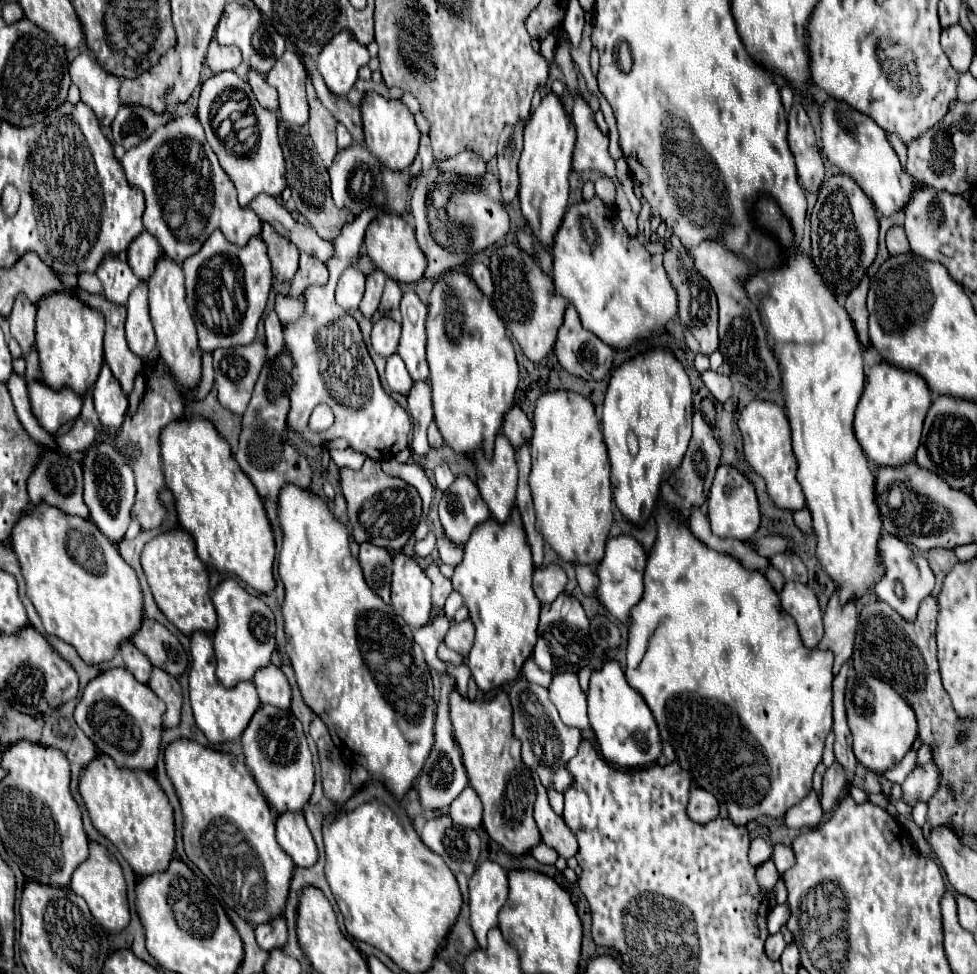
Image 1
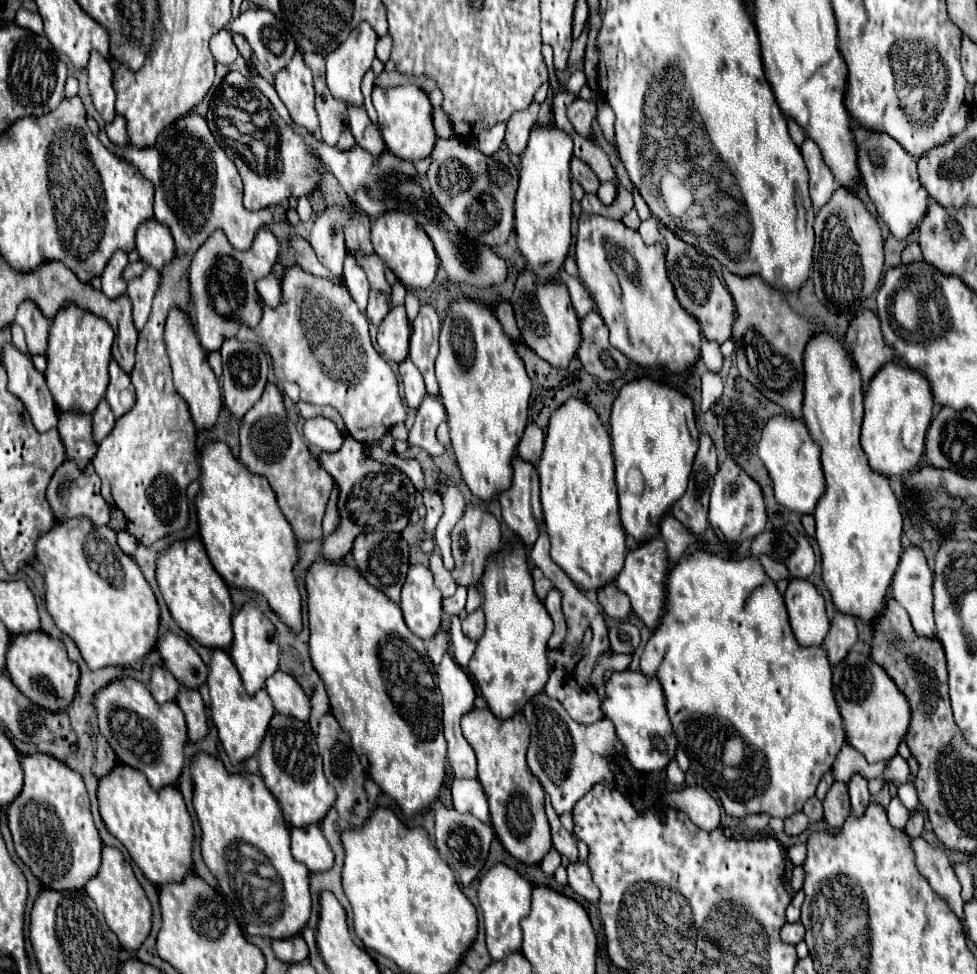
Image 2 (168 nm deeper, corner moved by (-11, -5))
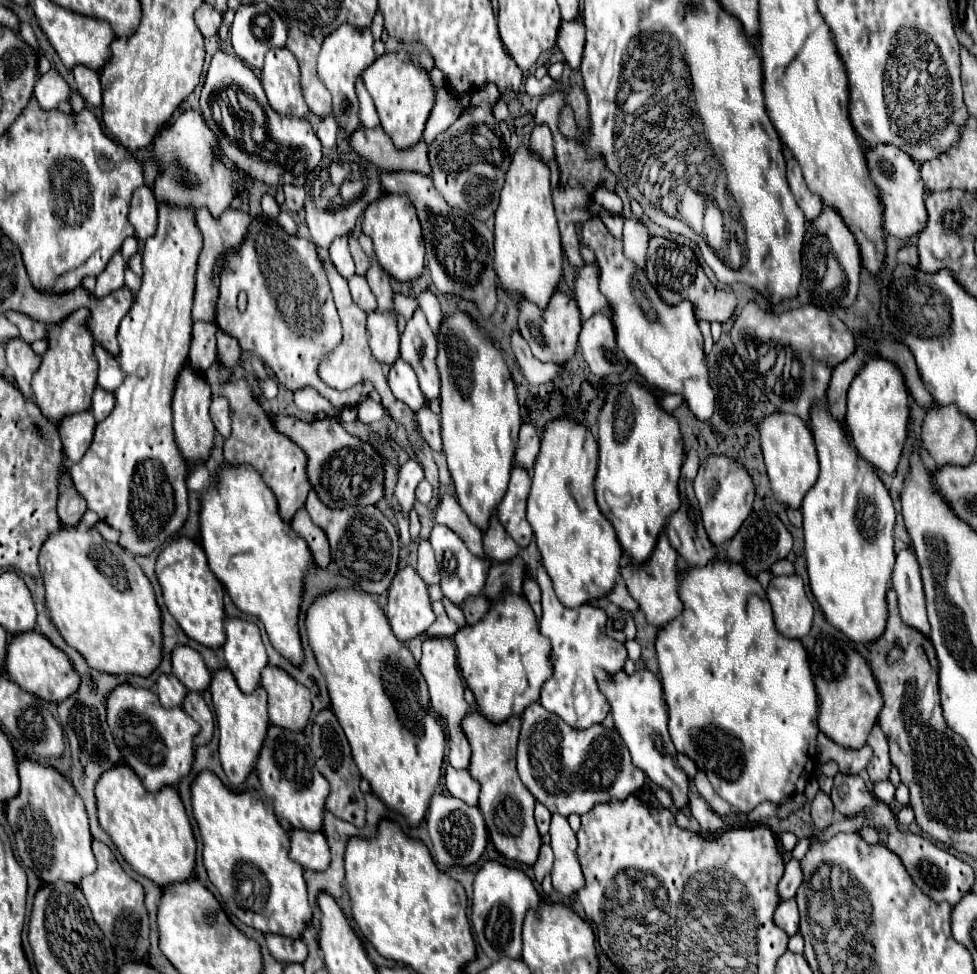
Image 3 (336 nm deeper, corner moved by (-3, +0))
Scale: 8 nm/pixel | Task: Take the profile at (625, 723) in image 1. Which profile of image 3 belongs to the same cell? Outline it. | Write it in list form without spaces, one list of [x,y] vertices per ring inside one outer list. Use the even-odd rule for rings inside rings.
[[[619,671],[615,675],[597,673],[597,683],[601,693],[607,697],[611,705],[611,715],[615,723],[615,731],[619,731],[625,747],[631,753],[633,767],[643,771],[653,783],[667,789],[673,795],[675,807],[681,809],[687,805],[687,775],[681,767],[677,767],[677,749],[673,745],[673,739],[667,729],[667,709],[663,703],[663,691],[661,681],[651,671],[637,671],[633,675],[627,675],[625,671]]]

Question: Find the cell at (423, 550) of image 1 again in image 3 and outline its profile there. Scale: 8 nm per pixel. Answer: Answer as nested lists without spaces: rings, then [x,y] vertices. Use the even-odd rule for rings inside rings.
[[[423,479],[417,487],[417,501],[423,503],[423,505],[429,505],[429,501],[433,499],[433,487],[429,485],[427,479]]]

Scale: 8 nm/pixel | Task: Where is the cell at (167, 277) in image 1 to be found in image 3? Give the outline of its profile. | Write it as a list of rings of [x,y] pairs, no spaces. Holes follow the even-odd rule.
[[[185,363],[177,375],[177,385],[173,393],[173,427],[175,427],[175,441],[189,465],[205,461],[213,445],[215,425],[209,417],[209,405],[211,405],[211,387],[207,379],[201,377],[201,373],[195,371],[189,363]]]

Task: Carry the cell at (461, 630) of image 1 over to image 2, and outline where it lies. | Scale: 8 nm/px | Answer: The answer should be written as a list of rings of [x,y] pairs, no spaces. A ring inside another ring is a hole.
[[[477,608],[475,612],[467,614],[467,618],[463,620],[463,632],[473,638],[473,640],[479,640],[483,636],[483,630],[485,630],[485,618],[483,618],[483,610]]]

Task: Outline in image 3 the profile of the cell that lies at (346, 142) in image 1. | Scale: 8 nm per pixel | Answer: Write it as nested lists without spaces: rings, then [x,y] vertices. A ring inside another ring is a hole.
[[[327,117],[325,121],[319,123],[319,127],[317,127],[317,137],[321,139],[321,145],[323,145],[325,149],[333,149],[333,147],[335,147],[337,135],[339,135],[339,127],[337,127],[337,123],[335,123],[333,117]]]

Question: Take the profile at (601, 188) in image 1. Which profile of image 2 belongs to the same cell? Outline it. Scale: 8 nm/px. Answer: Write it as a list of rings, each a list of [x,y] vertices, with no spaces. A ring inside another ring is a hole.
[[[601,182],[601,184],[599,184],[599,190],[597,190],[597,196],[599,196],[599,200],[601,200],[605,206],[613,204],[613,200],[617,198],[617,186],[615,186],[613,182]]]

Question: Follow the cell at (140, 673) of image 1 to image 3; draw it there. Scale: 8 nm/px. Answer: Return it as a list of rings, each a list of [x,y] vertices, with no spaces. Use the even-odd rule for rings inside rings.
[[[159,675],[157,679],[157,695],[163,707],[179,707],[187,695],[187,689],[183,687],[183,683],[173,675]]]

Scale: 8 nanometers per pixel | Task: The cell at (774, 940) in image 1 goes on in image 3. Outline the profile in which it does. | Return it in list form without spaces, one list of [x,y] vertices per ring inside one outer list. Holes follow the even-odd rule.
[[[795,899],[781,903],[775,911],[775,925],[779,929],[783,929],[789,937],[793,937],[799,931],[799,911],[797,911],[797,903]]]

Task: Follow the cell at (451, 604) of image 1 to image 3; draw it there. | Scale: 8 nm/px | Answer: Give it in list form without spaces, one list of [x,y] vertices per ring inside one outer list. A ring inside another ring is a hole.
[[[443,495],[439,499],[439,505],[431,513],[431,521],[435,525],[449,525],[469,547],[471,553],[485,557],[483,553],[483,531],[471,523],[469,515],[459,507],[459,501],[455,495]]]

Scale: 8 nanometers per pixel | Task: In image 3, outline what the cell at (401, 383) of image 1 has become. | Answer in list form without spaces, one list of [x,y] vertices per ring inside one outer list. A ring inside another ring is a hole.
[[[397,359],[393,365],[391,365],[391,371],[389,371],[389,387],[393,391],[393,395],[407,403],[411,411],[419,411],[419,407],[423,407],[427,401],[423,399],[423,393],[419,389],[419,383],[417,383],[417,375],[415,371],[411,369],[409,363],[405,363],[403,359]]]

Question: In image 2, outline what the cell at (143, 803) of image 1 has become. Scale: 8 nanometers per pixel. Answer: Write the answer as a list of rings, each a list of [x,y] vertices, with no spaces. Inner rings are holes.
[[[119,764],[99,782],[97,798],[107,830],[127,848],[149,882],[155,886],[179,882],[193,870],[193,820],[175,786],[153,790],[143,772]]]

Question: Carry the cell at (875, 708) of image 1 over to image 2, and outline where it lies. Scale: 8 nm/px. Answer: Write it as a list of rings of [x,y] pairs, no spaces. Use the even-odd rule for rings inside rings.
[[[851,650],[847,660],[841,660],[833,666],[833,692],[845,722],[847,742],[859,750],[867,762],[891,760],[891,756],[897,754],[899,742],[907,734],[911,710],[907,698],[903,698],[887,672],[883,672],[883,668],[869,658],[863,658],[857,650]],[[867,668],[871,672],[871,680],[867,680]]]

